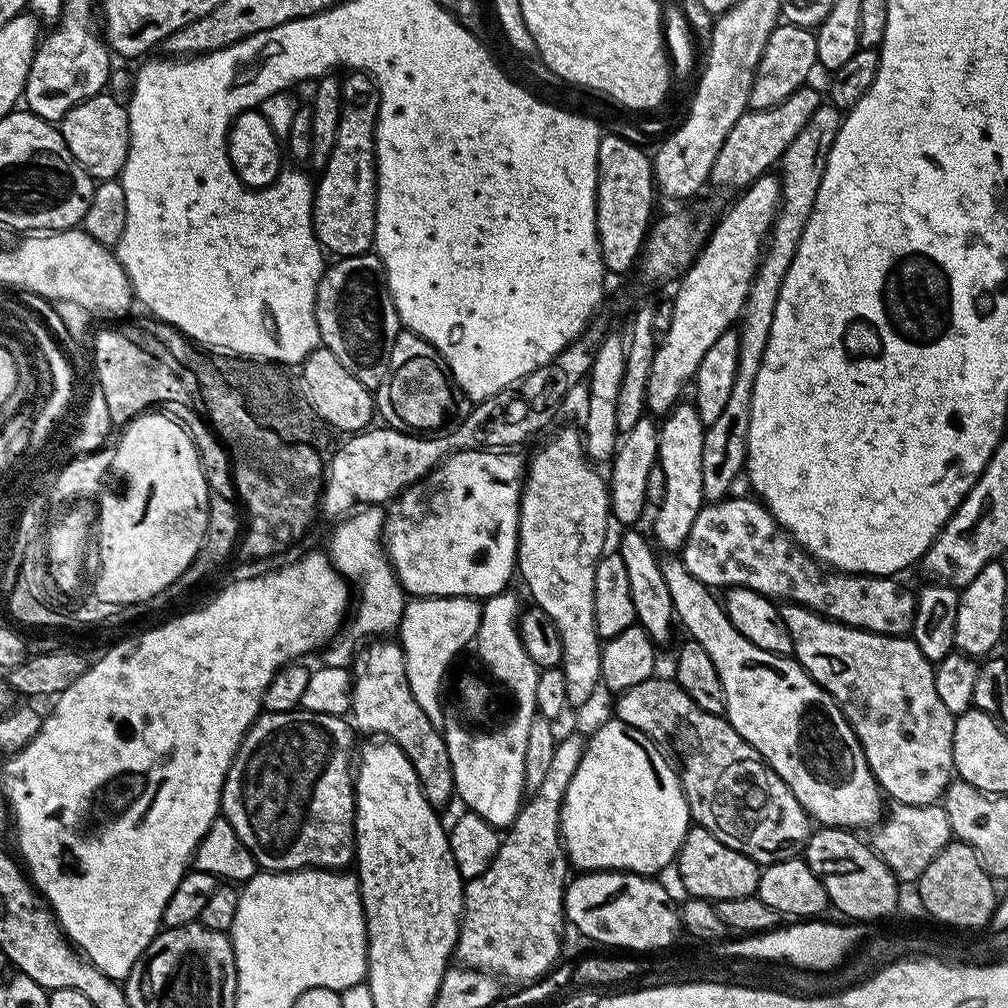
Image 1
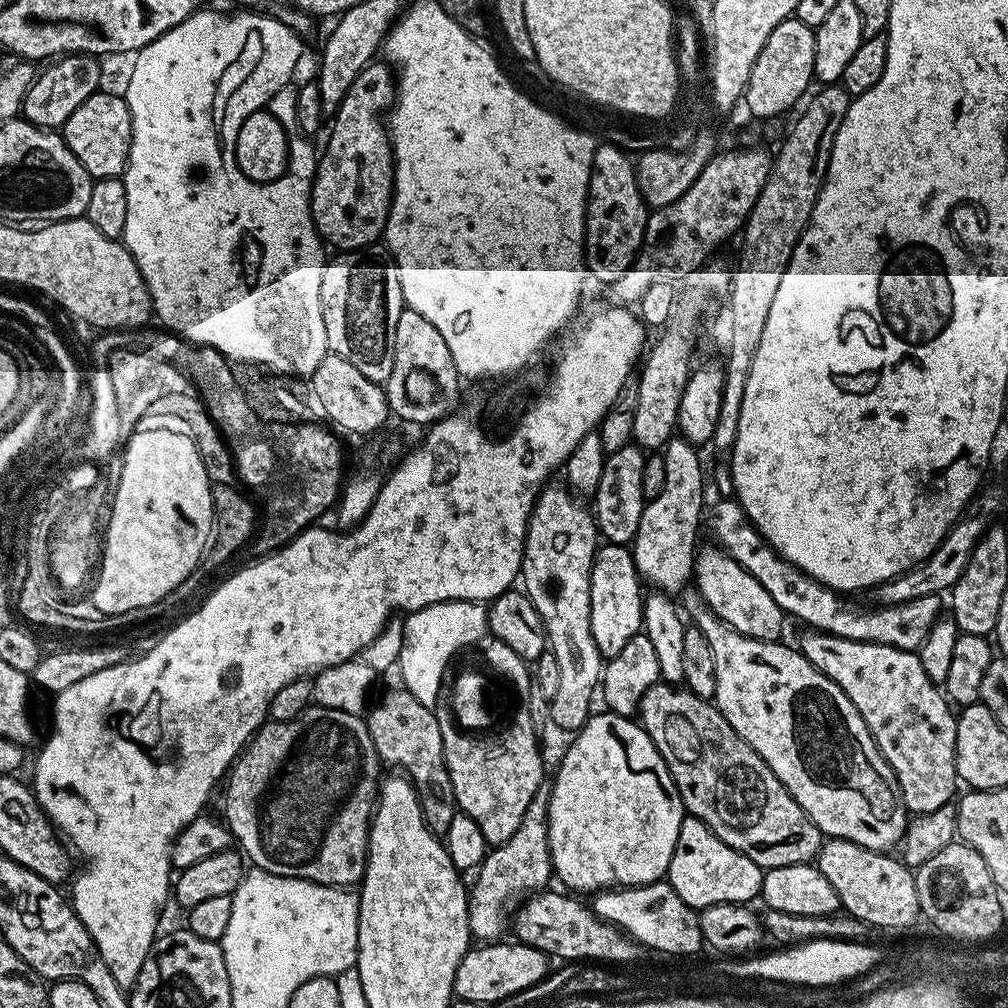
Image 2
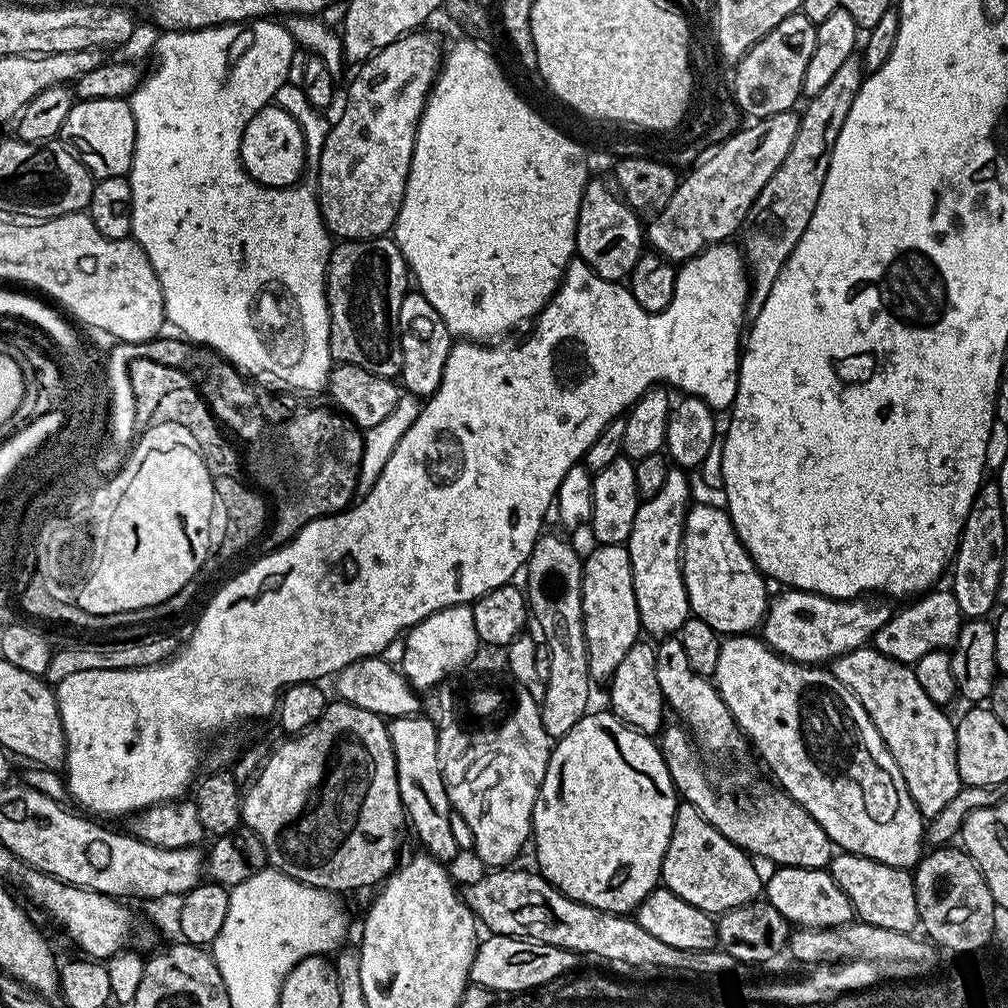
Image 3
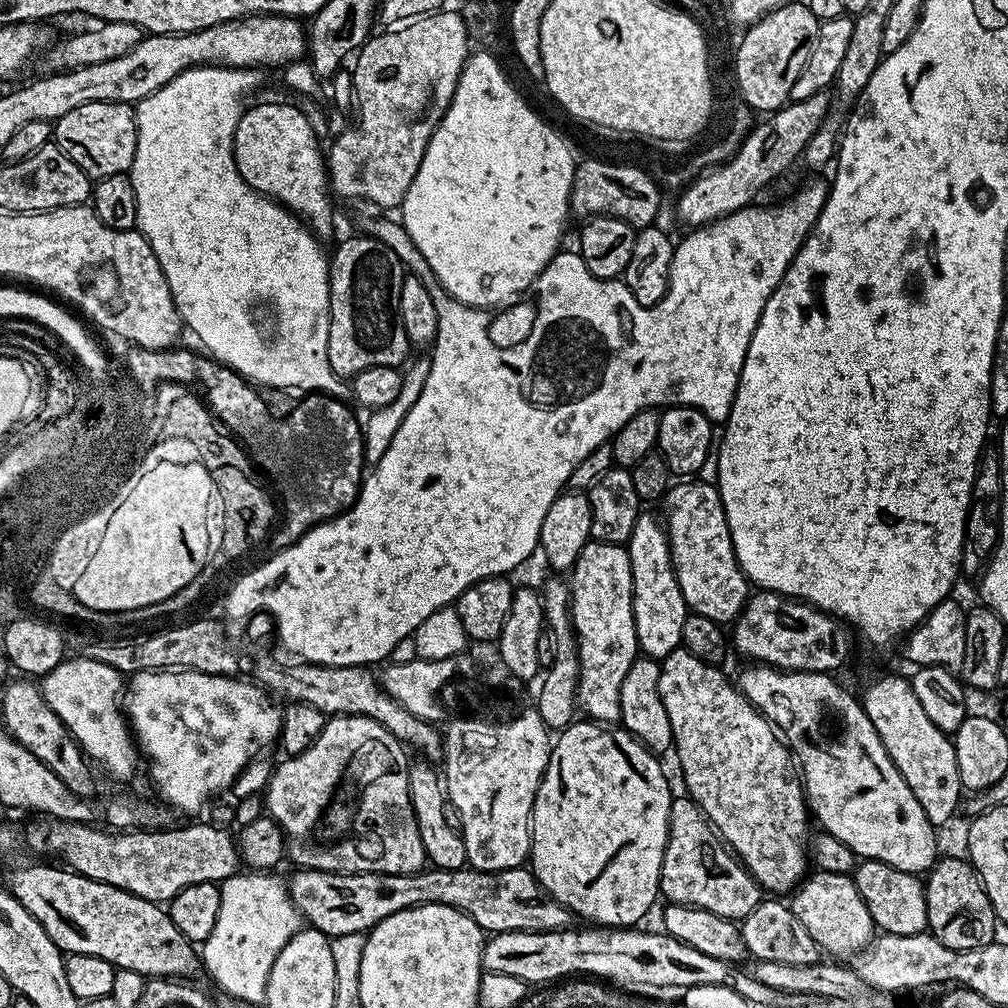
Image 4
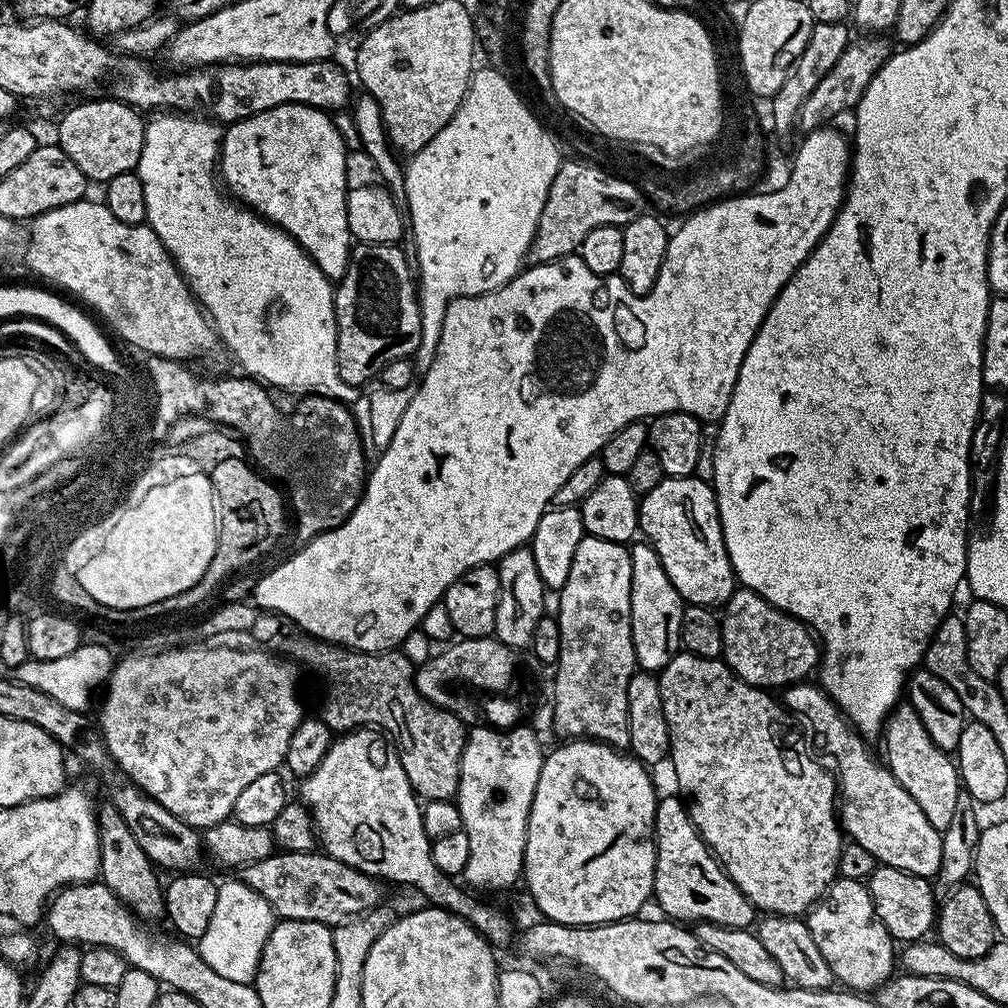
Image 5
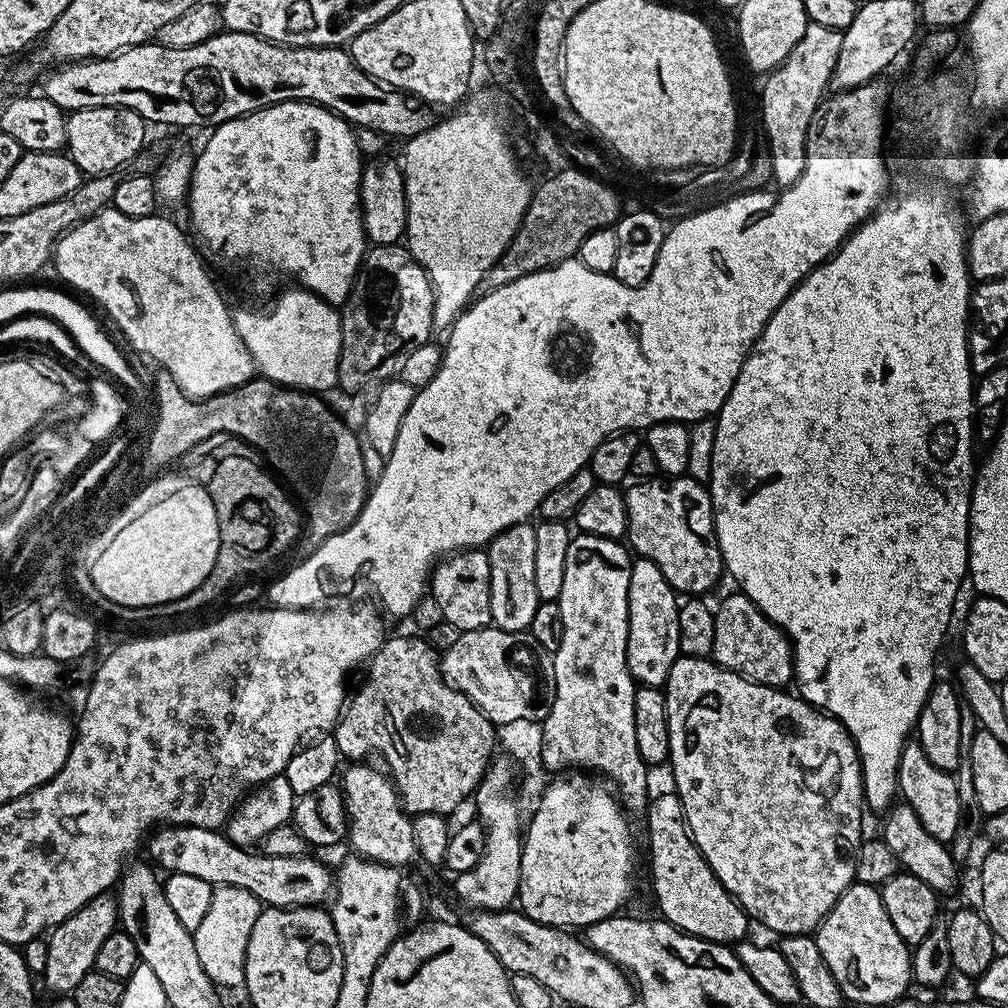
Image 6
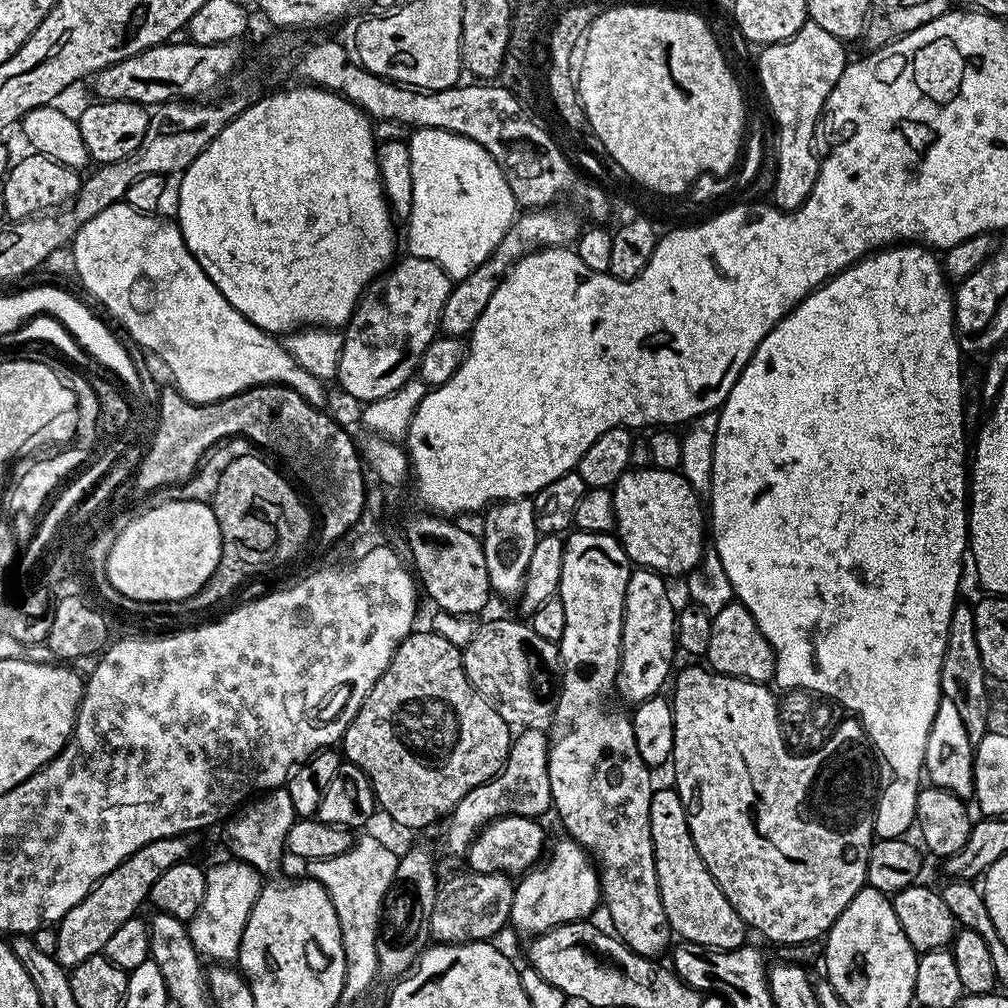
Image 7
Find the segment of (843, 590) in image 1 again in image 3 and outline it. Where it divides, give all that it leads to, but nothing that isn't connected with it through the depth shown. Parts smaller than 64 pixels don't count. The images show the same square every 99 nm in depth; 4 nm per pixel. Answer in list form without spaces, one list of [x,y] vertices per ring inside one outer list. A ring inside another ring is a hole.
[[[929,590],[919,598],[905,603],[908,605],[901,612],[899,609],[892,615],[890,622],[886,622],[886,626],[882,626],[882,630],[878,630],[872,635],[871,647],[875,648],[877,652],[909,666],[915,666],[918,658],[922,658],[922,654],[930,654],[939,648],[951,649],[952,645],[956,643],[966,617],[958,606],[958,598],[954,598],[954,594],[950,590],[940,591]]]

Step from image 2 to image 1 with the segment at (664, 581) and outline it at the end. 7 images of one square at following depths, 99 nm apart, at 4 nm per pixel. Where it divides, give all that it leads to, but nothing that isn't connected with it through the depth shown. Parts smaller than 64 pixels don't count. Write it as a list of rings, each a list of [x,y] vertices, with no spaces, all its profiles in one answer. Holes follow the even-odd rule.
[[[681,402],[663,417],[659,425],[660,455],[658,466],[662,474],[666,474],[666,498],[655,509],[656,517],[652,520],[650,536],[663,551],[668,554],[683,549],[686,538],[690,534],[690,526],[694,526],[694,518],[698,518],[700,509],[706,501],[702,490],[702,438],[705,425],[696,412],[692,402]]]

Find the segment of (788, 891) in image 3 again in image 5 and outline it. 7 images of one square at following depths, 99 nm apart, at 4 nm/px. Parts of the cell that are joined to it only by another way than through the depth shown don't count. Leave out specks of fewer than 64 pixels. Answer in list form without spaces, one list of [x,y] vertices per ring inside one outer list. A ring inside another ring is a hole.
[[[833,880],[827,892],[812,905],[806,923],[835,979],[840,984],[844,983],[841,985],[845,989],[857,994],[868,994],[893,975],[892,967],[898,964],[898,948],[874,910],[874,902],[865,881]]]

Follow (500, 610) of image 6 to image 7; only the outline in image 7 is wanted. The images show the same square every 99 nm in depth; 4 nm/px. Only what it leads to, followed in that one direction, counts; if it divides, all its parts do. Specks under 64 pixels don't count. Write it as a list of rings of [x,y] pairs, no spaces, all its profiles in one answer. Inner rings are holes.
[[[531,499],[502,500],[487,509],[484,516],[482,543],[486,554],[486,574],[495,595],[519,597],[524,589],[526,566],[538,539],[536,530],[536,505]]]

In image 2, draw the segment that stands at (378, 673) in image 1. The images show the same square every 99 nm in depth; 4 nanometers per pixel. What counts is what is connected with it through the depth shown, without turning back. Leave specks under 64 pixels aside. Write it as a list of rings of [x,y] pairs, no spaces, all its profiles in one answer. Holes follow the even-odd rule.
[[[397,686],[393,692],[386,693],[381,698],[380,705],[370,712],[367,713],[366,723],[374,742],[374,750],[385,765],[397,764],[401,768],[397,769],[412,783],[430,831],[445,834],[450,830],[458,809],[444,757],[442,730],[438,726],[435,711],[422,706],[422,702],[414,698],[414,694]]]

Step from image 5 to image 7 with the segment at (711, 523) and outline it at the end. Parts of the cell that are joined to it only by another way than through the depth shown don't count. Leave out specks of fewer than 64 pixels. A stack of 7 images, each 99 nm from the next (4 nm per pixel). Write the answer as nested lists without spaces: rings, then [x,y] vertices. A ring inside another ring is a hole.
[[[632,468],[618,478],[612,488],[612,497],[616,515],[615,535],[633,565],[659,572],[668,578],[683,577],[699,566],[706,549],[706,512],[700,509],[701,497],[679,471],[670,468]]]

